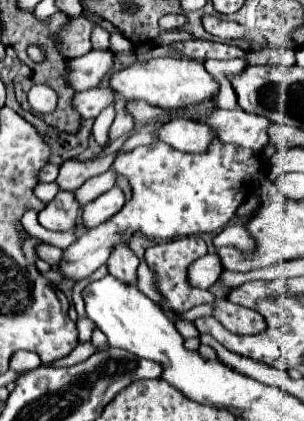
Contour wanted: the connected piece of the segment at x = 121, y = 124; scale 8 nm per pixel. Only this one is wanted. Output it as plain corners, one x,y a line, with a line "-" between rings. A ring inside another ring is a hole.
119,97
117,103
115,103
115,121
113,121
111,131
109,131
109,141
121,137
123,133
131,131
131,127
133,127
133,117
129,117
129,113
125,113
127,103
129,101
125,101
123,97

